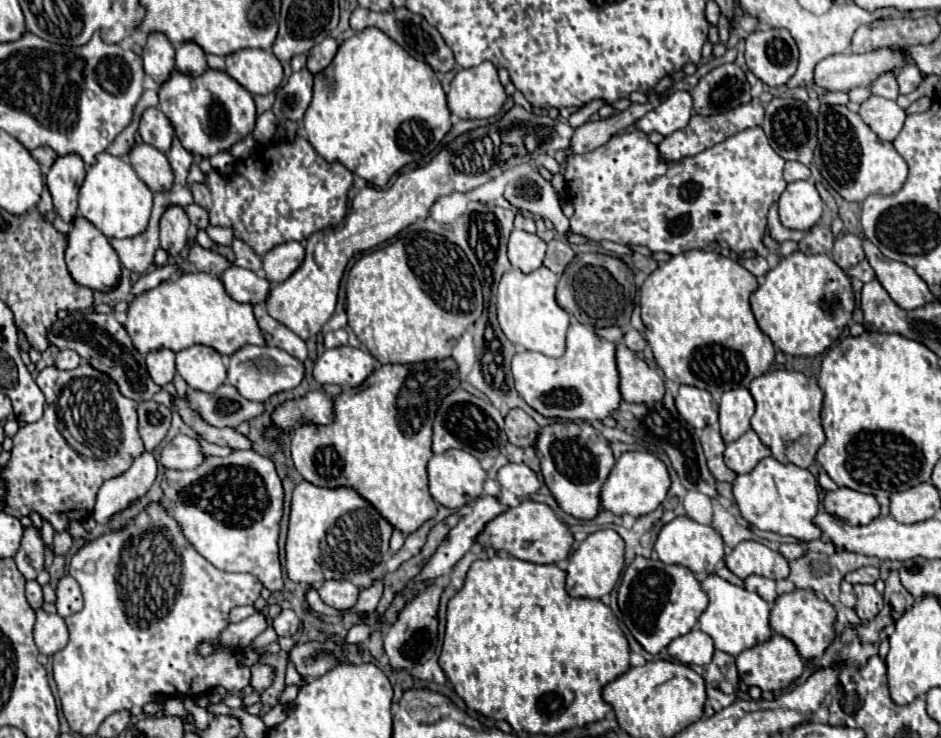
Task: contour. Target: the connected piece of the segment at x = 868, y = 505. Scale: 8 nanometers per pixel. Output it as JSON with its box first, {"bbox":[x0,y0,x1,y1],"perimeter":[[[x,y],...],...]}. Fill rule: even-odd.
{"bbox":[823,487,879,525],"perimeter":[[[847,487],[827,491],[823,497],[823,507],[829,515],[837,515],[849,525],[867,525],[879,517],[879,503],[873,495],[865,495]]]}

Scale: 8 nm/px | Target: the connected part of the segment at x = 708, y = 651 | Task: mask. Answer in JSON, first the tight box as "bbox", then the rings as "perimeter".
{"bbox":[667,629,713,665],"perimeter":[[[691,629],[667,645],[673,661],[685,665],[707,665],[713,659],[713,639],[701,629]]]}

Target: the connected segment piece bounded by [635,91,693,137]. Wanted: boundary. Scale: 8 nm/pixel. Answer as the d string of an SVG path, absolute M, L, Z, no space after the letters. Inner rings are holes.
M673 91L659 107L649 111L645 117L637 121L637 129L643 133L661 133L661 135L671 135L679 129L683 129L693 113L693 99L687 91Z

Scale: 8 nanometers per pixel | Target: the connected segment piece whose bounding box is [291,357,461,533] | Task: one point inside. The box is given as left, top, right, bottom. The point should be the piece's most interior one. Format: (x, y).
(379, 442)

